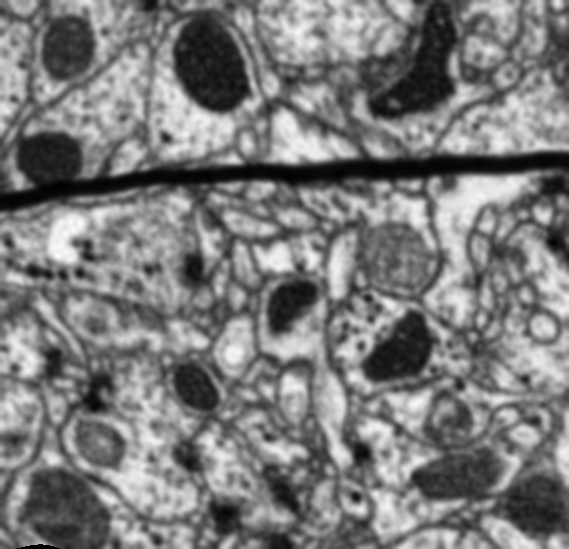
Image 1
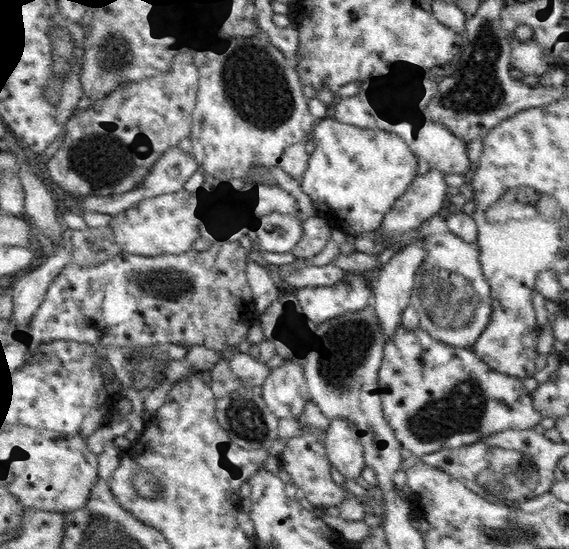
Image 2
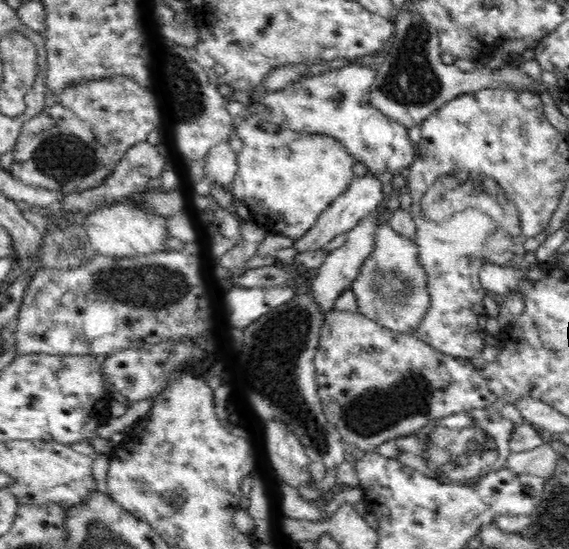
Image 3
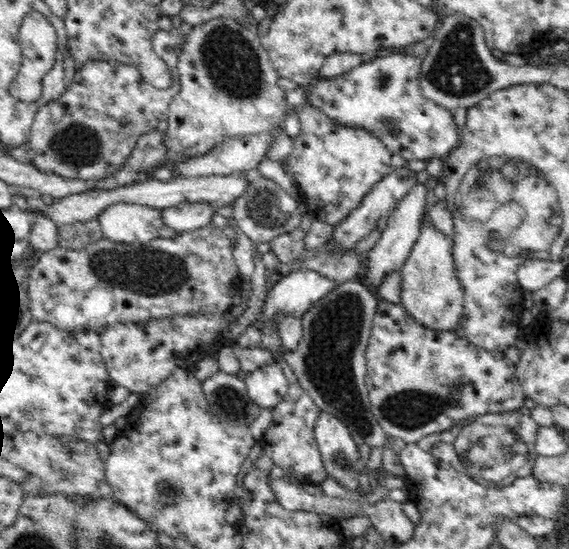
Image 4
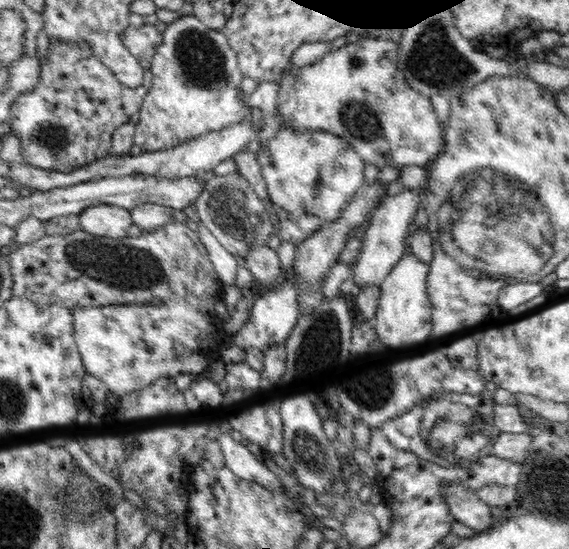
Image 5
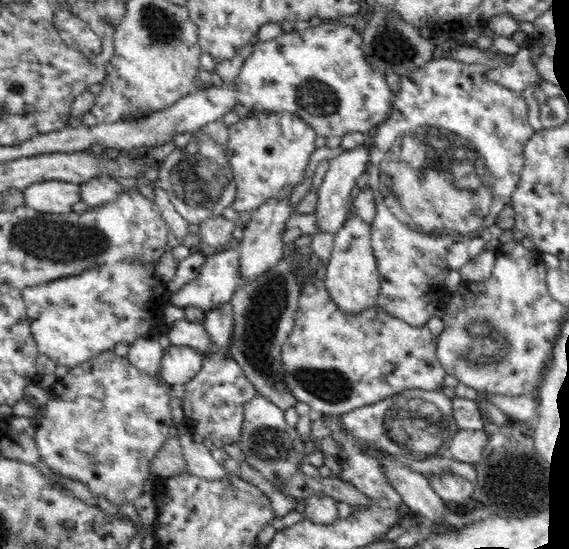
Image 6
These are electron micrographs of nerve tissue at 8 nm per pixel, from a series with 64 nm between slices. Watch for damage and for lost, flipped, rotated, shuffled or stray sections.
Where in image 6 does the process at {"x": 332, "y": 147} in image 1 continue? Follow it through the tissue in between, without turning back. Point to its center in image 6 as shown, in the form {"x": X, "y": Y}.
{"x": 270, "y": 150}

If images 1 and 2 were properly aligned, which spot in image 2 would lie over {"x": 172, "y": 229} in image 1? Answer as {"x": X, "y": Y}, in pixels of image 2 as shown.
{"x": 225, "y": 282}

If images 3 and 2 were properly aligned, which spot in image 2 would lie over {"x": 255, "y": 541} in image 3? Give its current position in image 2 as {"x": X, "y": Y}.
{"x": 255, "y": 546}

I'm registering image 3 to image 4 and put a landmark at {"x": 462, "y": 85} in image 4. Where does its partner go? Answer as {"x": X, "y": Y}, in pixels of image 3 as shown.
{"x": 420, "y": 95}

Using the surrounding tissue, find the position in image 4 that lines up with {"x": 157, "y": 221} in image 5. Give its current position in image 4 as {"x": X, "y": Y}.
{"x": 187, "y": 224}

